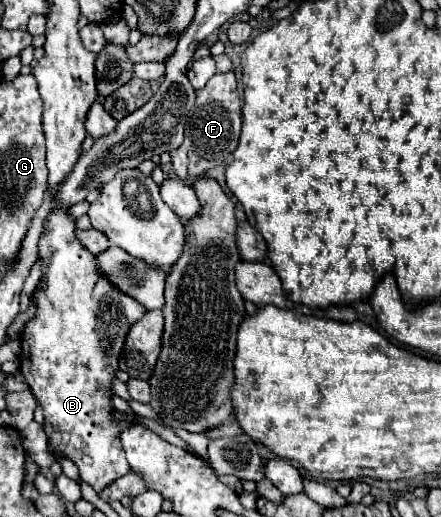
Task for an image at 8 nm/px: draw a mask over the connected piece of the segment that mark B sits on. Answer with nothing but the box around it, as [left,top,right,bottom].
[22,210,146,492]

